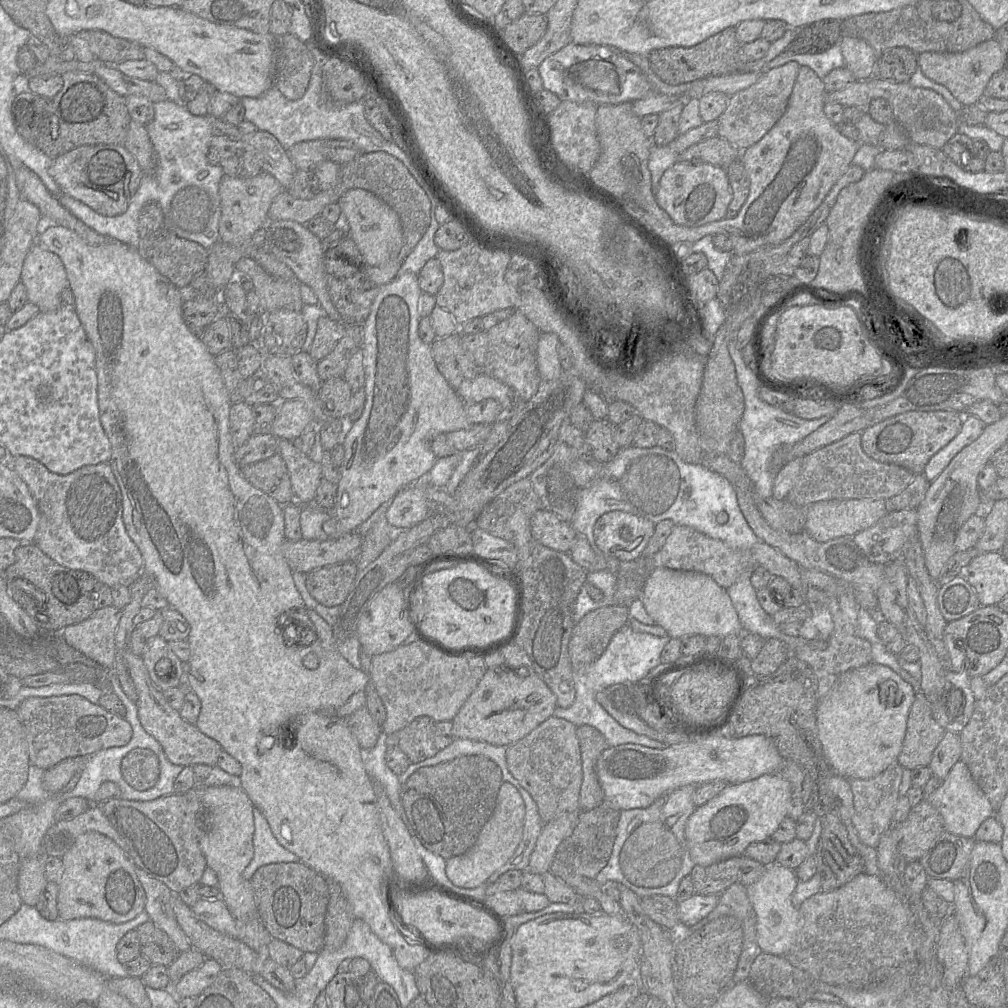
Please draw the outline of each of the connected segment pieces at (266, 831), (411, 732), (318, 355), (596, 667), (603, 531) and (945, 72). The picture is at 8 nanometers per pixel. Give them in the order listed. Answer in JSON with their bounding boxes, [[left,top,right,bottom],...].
[[243,806,300,880],[398,716,438,763],[308,315,345,362],[553,624,669,749],[594,510,654,562],[918,38,1004,107]]

